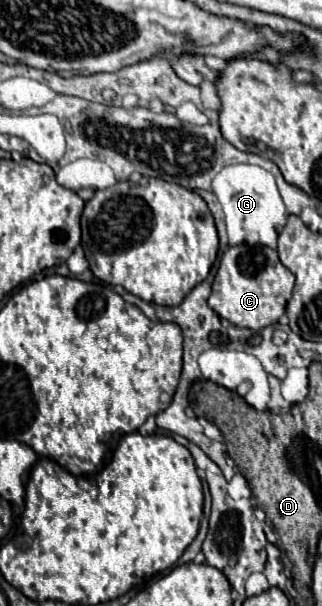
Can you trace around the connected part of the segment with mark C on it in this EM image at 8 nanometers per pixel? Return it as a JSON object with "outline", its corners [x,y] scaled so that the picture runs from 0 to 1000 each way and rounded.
{"outline":[[[724,406],[711,409],[680,436],[674,455],[661,462],[661,482],[649,488],[649,505],[699,528],[742,541],[811,545],[823,538],[860,535],[885,518],[885,505],[904,492],[916,455],[879,442],[860,426],[860,413],[823,406]]]}

